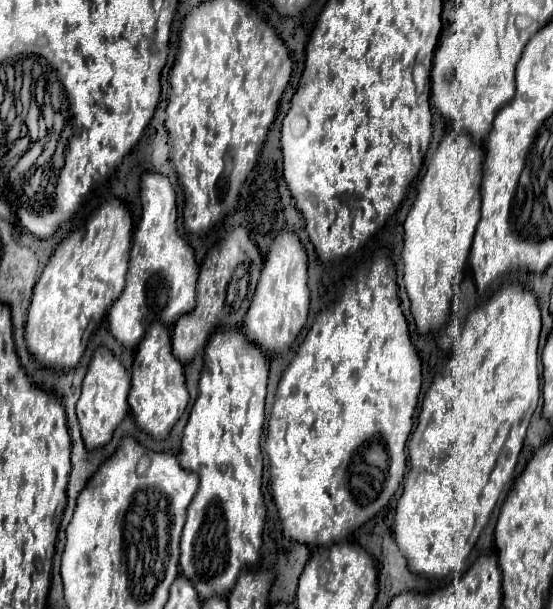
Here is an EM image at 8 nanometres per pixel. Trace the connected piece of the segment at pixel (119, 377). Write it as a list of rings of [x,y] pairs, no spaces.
[[[106,346],[96,348],[82,382],[82,396],[76,404],[76,414],[86,448],[104,446],[112,438],[114,428],[122,422],[122,418],[128,412],[128,400],[126,400],[128,390],[130,390],[130,374],[120,362],[120,358],[114,356]]]

